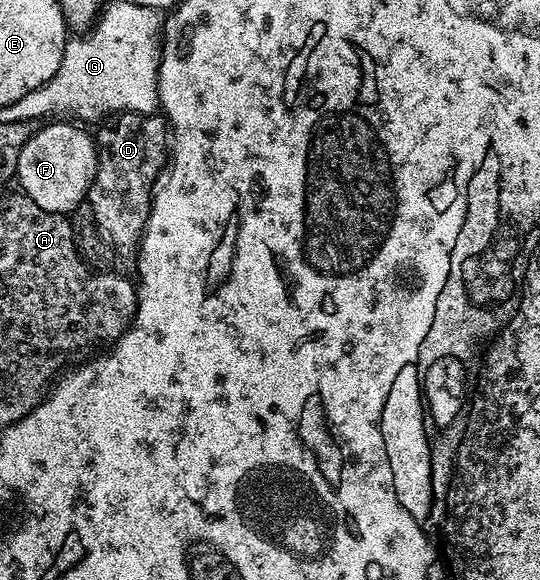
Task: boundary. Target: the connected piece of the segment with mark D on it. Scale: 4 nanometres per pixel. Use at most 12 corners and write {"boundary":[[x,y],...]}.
{"boundary":[[163,115],[94,132],[86,202],[113,249],[135,249],[166,167]]}

